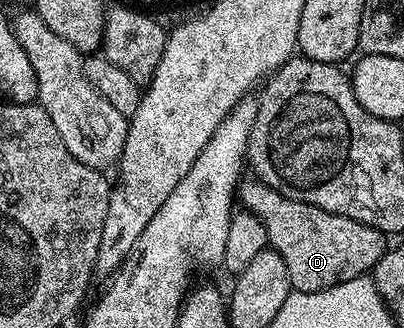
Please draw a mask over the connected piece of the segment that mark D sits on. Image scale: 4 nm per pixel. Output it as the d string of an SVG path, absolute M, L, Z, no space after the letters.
M248 179L236 192L237 202L264 225L267 244L280 253L280 257L284 257L284 265L288 265L293 290L322 291L337 283L352 281L357 275L373 272L380 257L387 251L387 236L375 227L343 215L333 215L311 203L286 199L261 179Z

